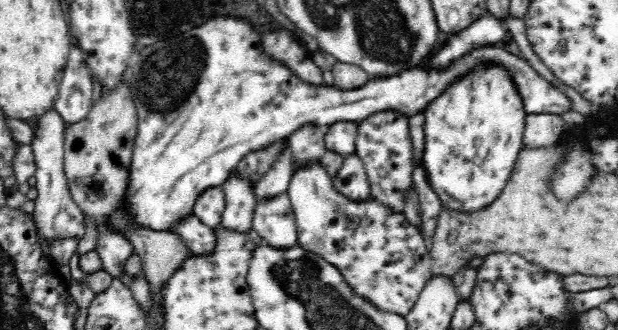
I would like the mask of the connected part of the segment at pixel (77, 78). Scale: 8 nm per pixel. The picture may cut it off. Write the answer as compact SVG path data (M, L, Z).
M73 44L55 100L54 110L69 124L81 122L93 107L93 80L82 54L79 46Z

